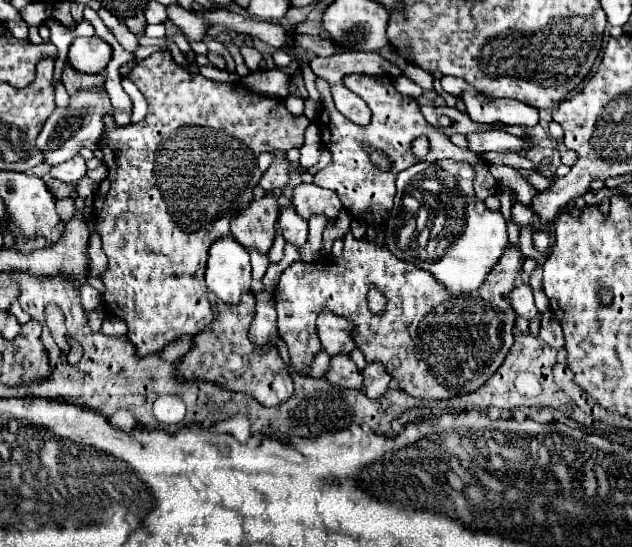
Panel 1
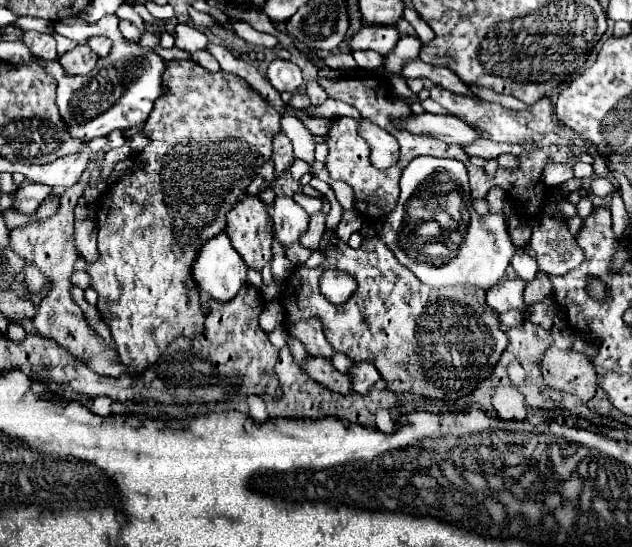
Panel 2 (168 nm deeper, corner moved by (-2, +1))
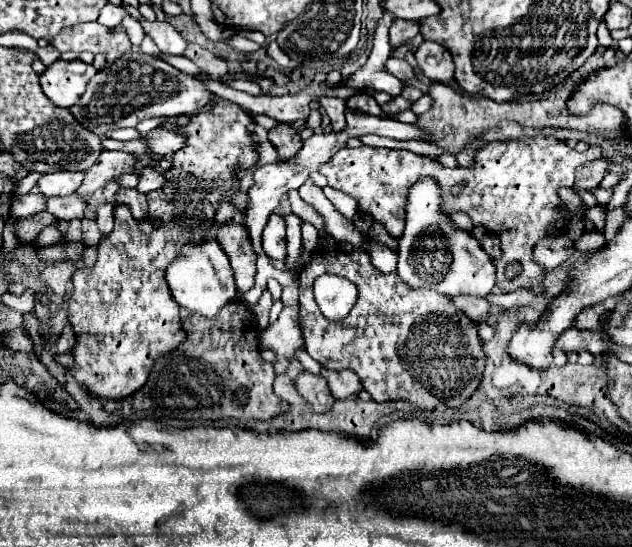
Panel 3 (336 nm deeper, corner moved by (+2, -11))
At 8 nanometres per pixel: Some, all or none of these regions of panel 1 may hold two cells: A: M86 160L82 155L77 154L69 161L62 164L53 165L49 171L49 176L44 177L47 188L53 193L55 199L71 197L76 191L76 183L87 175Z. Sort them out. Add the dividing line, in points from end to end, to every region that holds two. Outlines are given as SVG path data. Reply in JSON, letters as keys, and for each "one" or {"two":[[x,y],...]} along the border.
{"A":{"two":[[48,176],[62,180],[75,184]]}}

